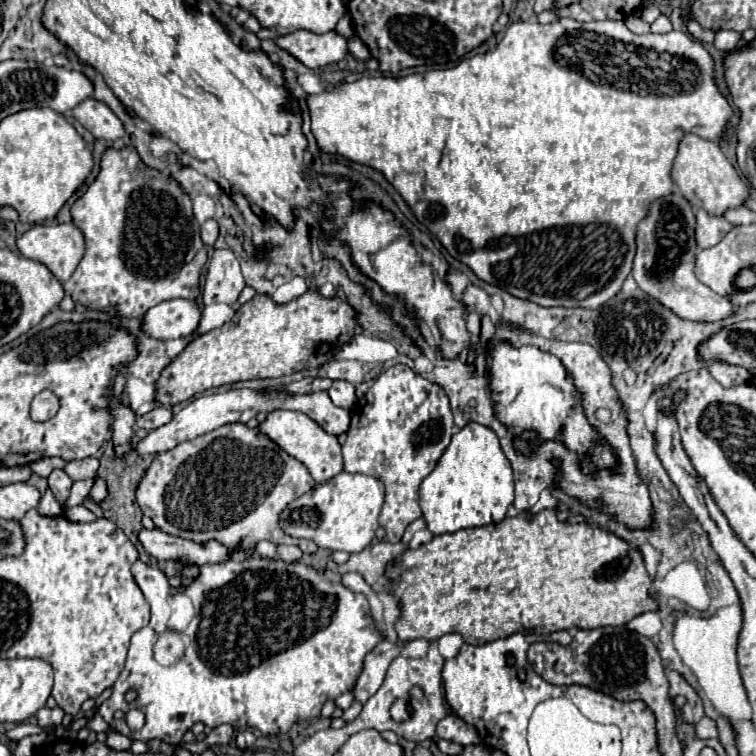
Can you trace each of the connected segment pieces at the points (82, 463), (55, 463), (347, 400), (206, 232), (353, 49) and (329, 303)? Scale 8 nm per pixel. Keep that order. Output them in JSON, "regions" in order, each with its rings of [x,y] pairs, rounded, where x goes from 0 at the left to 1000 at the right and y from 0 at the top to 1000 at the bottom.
{"regions":[[[[108,606],[108,608],[95,608],[87,611],[85,624],[95,635],[111,635],[111,632],[124,632],[130,622],[130,608],[127,606]]],[[[75,604],[54,606],[40,614],[40,619],[42,619],[48,627],[53,627],[53,630],[63,630],[61,624],[69,624],[69,622],[74,622],[74,619],[82,619],[82,616],[85,616],[85,608]]],[[[442,503],[437,516],[434,516],[434,524],[450,540],[466,540],[468,532],[471,532],[468,511],[463,505],[458,505],[458,503]]],[[[272,291],[267,296],[267,302],[265,302],[265,310],[267,310],[267,320],[272,325],[280,325],[286,320],[286,315],[288,315],[288,296],[283,291]]],[[[471,46],[460,53],[460,66],[471,79],[484,79],[484,77],[489,77],[487,62]]],[[[418,384],[381,399],[362,402],[357,392],[339,389],[331,399],[320,402],[310,423],[259,444],[212,495],[206,503],[206,532],[212,537],[238,534],[257,521],[296,508],[368,500],[402,487],[423,487],[439,476],[455,450],[474,439],[468,410],[450,394],[426,394]]]]}

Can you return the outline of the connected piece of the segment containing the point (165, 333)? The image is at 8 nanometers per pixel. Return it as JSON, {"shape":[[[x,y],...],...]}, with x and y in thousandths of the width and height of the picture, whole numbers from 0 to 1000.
{"shape":[[[220,397],[190,415],[188,434],[201,447],[212,450],[254,444],[265,418],[265,405],[257,397]]]}

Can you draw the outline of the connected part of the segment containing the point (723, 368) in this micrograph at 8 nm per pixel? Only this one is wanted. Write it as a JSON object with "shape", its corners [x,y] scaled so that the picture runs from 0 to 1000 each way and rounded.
{"shape":[[[942,476],[934,487],[958,511],[984,508],[984,505],[991,505],[993,500],[992,492],[987,487],[971,484],[971,481],[960,481],[960,479],[952,479],[952,476]]]}

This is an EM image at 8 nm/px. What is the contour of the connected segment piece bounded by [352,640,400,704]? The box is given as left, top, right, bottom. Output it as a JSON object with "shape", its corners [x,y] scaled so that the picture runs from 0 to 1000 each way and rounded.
{"shape":[[[505,847],[489,865],[481,870],[481,884],[471,899],[468,907],[468,923],[474,929],[484,929],[489,921],[497,918],[497,913],[505,907],[513,878],[529,865],[529,852],[521,852],[516,847]]]}

